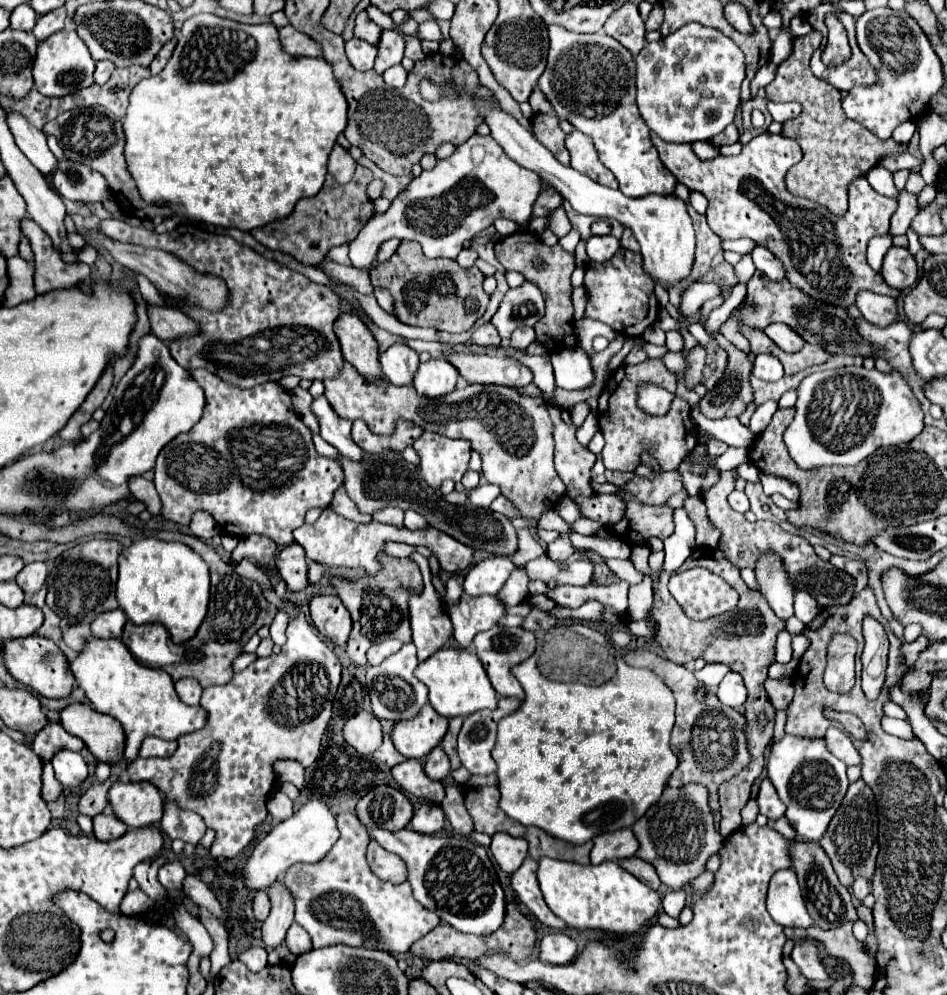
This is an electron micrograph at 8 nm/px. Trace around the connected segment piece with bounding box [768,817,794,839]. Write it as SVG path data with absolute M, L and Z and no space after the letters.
M780 817L780 819L776 819L776 821L768 821L768 825L774 829L774 831L778 831L782 837L786 837L786 839L794 839L794 829L788 825L788 819L786 817Z

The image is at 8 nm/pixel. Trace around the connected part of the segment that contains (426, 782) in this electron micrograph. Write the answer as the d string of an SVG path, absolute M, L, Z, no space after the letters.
M406 759L404 763L392 767L392 775L404 791L420 799L428 799L434 805L438 805L444 799L444 785L440 781L428 779L420 761L416 759Z

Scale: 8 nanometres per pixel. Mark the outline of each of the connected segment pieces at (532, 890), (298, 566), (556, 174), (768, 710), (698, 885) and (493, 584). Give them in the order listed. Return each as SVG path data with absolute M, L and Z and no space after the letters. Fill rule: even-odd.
M526 857L524 863L512 873L512 889L518 893L518 899L536 915L540 923L544 923L546 927L552 927L554 931L566 931L568 925L548 909L542 897L538 879L536 879L536 869L538 869L538 863L532 857Z
M290 543L276 553L276 569L290 591L302 591L308 585L308 565L302 545Z
M474 99L474 107L478 113L484 117L484 123L490 127L490 135L498 141L498 145L504 149L504 153L520 163L522 167L538 173L544 177L558 193L562 193L564 199L570 201L570 205L584 215L594 215L594 217L606 217L606 219L616 219L622 225L630 227L642 247L642 269L644 273L658 285L662 285L666 291L686 279L692 271L694 265L694 229L690 215L686 211L686 203L682 199L674 197L664 197L664 195L648 195L642 199L626 199L624 193L608 189L596 181L592 181L588 175L578 173L572 167L564 167L562 163L552 157L552 153L528 131L524 129L512 115L504 113L502 109L496 109L490 101L486 99Z
M700 547L698 551L694 551L694 555L690 555L684 563L684 569L694 567L700 559L700 567L710 569L712 573L720 575L724 581L728 581L738 593L740 593L740 601L738 601L738 609L732 613L732 617L718 617L712 621L692 621L690 617L686 617L686 613L680 609L680 605L676 603L676 599L670 595L668 591L668 573L660 573L660 585L658 585L658 595L656 601L652 605L650 611L650 619L656 621L658 625L658 633L656 633L656 643L664 649L666 659L686 665L698 657L702 657L706 663L726 663L732 667L732 671L740 673L744 679L744 685L748 689L748 699L744 703L746 711L746 727L744 727L744 735L746 735L746 745L748 751L752 755L750 763L732 779L724 781L718 789L720 793L720 835L728 837L730 833L734 833L736 829L740 829L742 819L740 819L740 809L746 805L746 801L750 799L750 787L754 783L754 779L762 773L764 769L764 749L766 745L772 741L772 727L774 727L774 713L776 709L772 709L772 705L768 705L768 699L764 697L764 679L766 679L766 671L768 667L774 663L774 645L776 645L776 635L778 631L782 631L786 625L784 621L780 621L772 609L768 609L768 603L764 601L764 597L760 597L760 593L752 591L746 587L746 583L740 577L740 571L736 565L732 565L726 555L720 549L712 549L712 547ZM764 713L766 715L766 725L762 727L758 723L758 715Z
M705 871L695 878L691 885L697 890L708 890L714 881L714 873Z
M490 557L474 565L466 575L464 575L464 593L470 597L480 597L480 595L498 595L500 587L506 583L510 577L514 565L510 557Z

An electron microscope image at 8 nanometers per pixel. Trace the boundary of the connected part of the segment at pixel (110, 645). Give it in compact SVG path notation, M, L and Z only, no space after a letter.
M90 637L84 651L80 651L74 661L70 661L70 671L74 673L76 685L86 693L94 709L120 721L126 735L126 761L134 761L138 757L140 743L148 735L174 741L180 735L198 731L206 725L206 711L202 707L190 707L182 703L174 691L170 675L162 669L150 669L140 665L126 649L122 639Z

